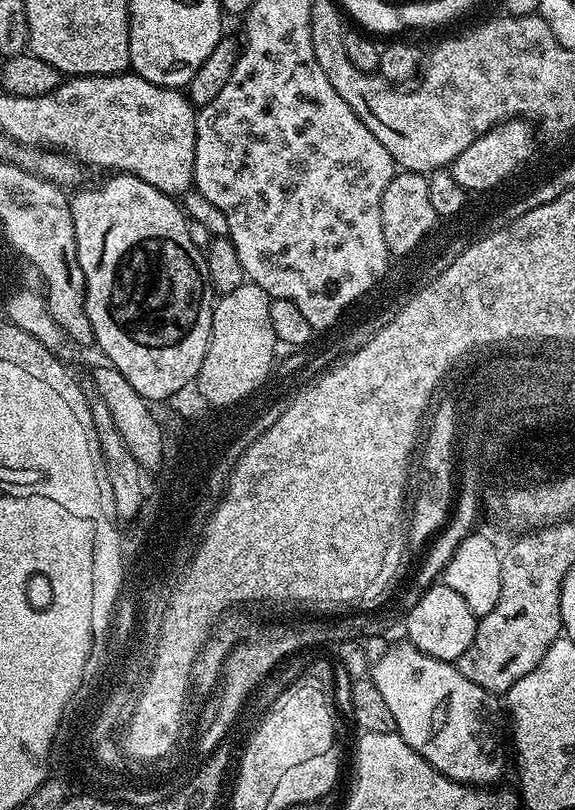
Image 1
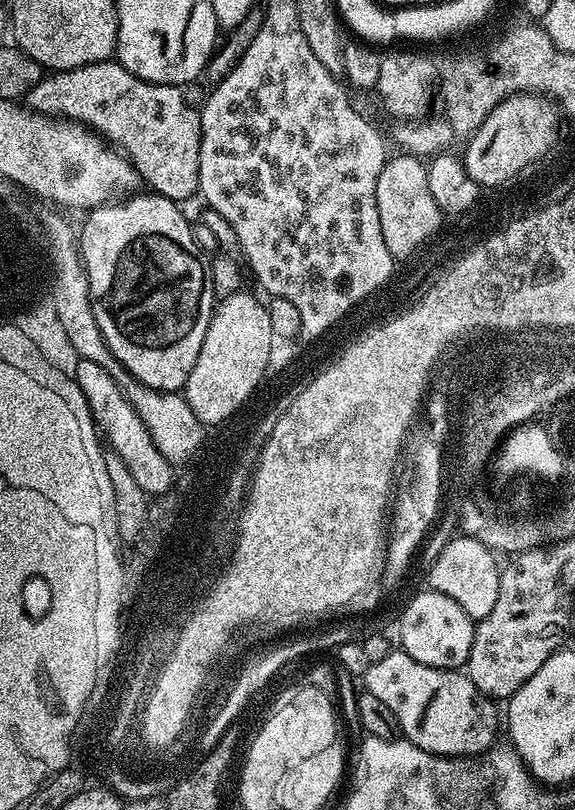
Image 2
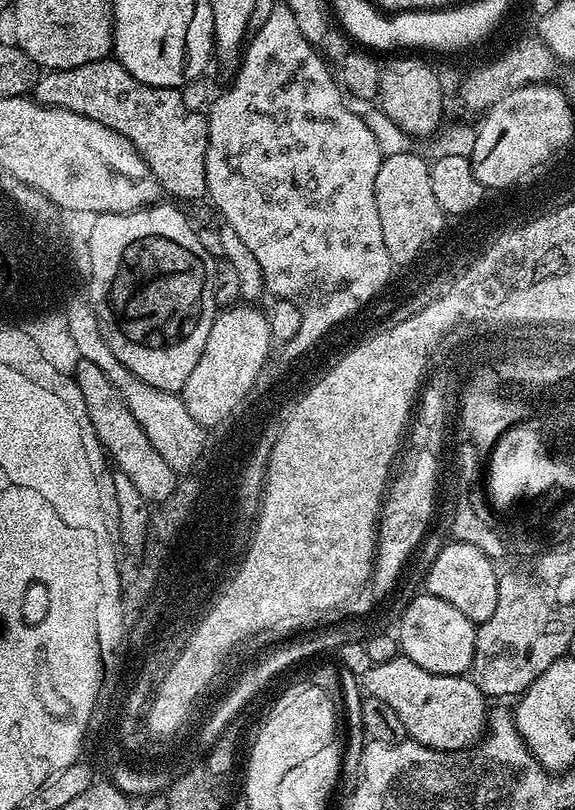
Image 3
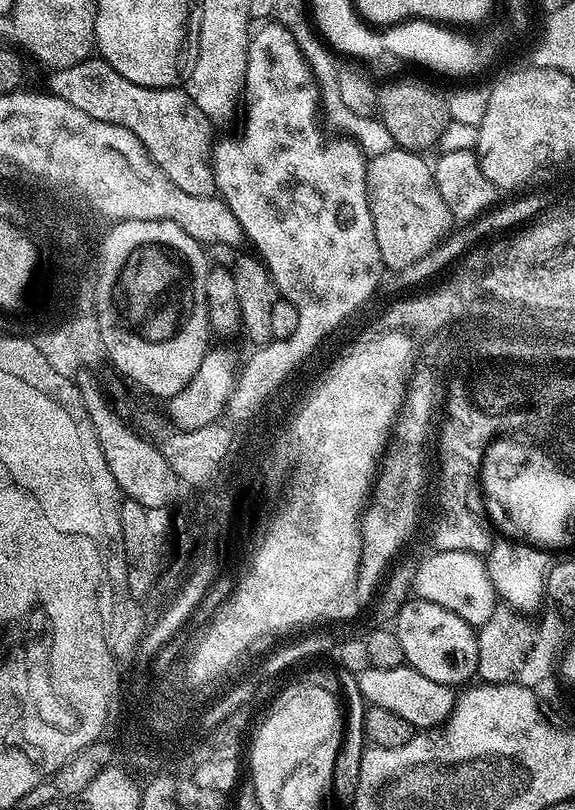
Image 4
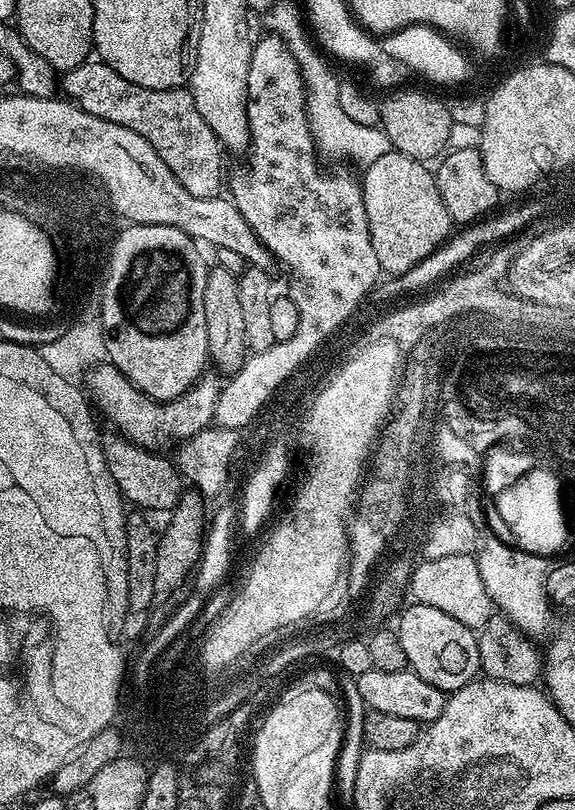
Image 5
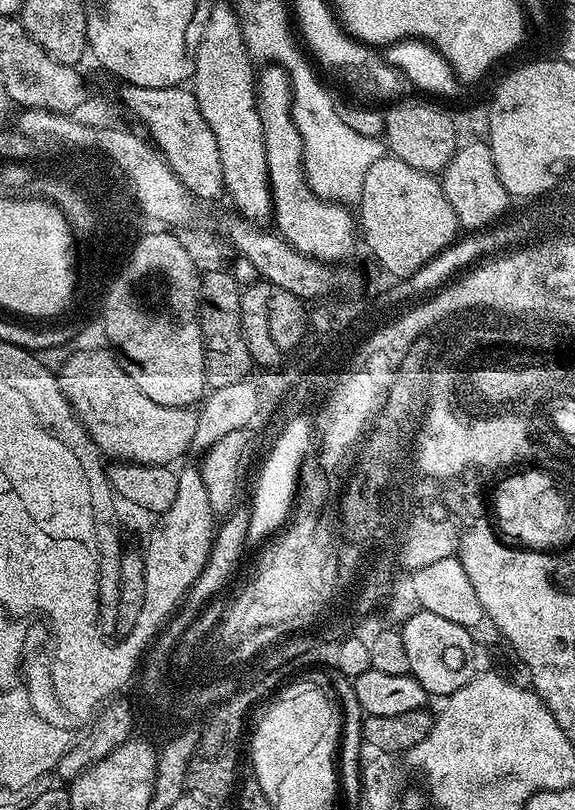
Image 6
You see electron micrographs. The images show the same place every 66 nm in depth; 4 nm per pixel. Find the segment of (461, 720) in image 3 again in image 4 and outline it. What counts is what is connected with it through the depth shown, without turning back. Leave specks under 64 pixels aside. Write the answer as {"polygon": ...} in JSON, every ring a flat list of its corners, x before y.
{"polygon":[[370,666,358,673,357,682,368,704,382,706,398,714,398,718,406,718,406,722,410,722,416,730,439,729,452,715,458,697,449,685,425,678,418,674,418,670,407,666,396,669,376,669]]}

